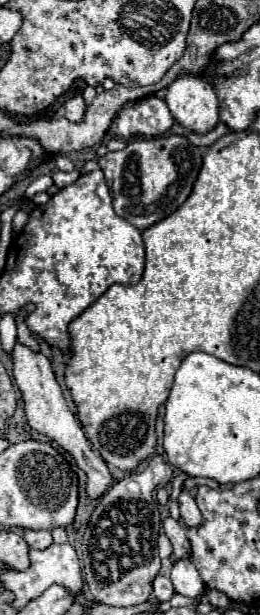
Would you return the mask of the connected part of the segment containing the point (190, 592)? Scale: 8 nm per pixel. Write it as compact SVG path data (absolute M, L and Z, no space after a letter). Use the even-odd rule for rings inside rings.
M180 559L172 567L172 585L176 593L186 597L198 597L204 591L204 581L198 575L198 569L190 559Z

